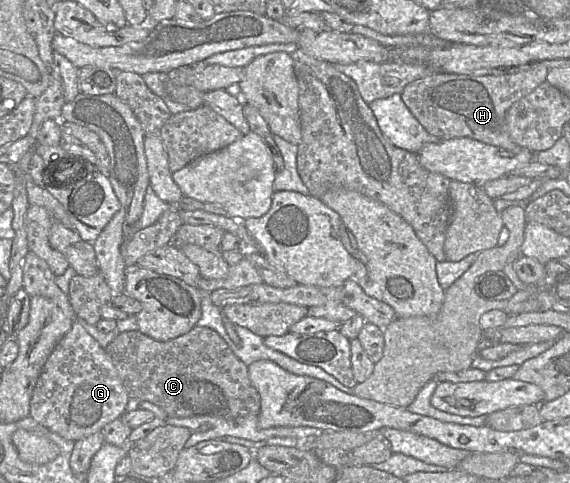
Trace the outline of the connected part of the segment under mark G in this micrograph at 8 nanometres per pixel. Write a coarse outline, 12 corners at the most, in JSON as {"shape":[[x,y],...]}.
{"shape":[[76,319],[42,368],[30,416],[76,442],[129,398]]}

